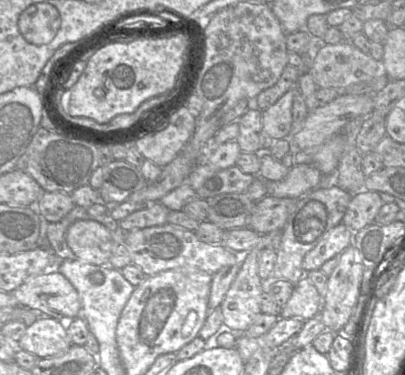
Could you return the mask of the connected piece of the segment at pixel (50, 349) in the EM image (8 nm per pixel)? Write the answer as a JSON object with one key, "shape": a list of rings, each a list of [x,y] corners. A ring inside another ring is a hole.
{"shape":[[[47,316],[28,325],[18,340],[21,350],[41,358],[58,356],[72,345],[66,330],[66,324]]]}

